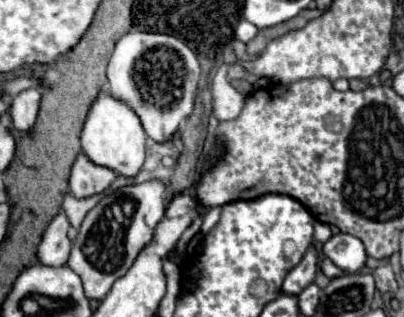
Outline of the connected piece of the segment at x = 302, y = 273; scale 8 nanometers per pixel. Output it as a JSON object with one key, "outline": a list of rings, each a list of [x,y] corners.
{"outline":[[[311,245],[307,249],[307,253],[303,255],[301,263],[287,273],[287,277],[283,281],[283,293],[287,293],[287,295],[301,293],[307,285],[311,285],[315,281],[315,273],[317,273],[317,249],[315,249],[315,245]]]}

